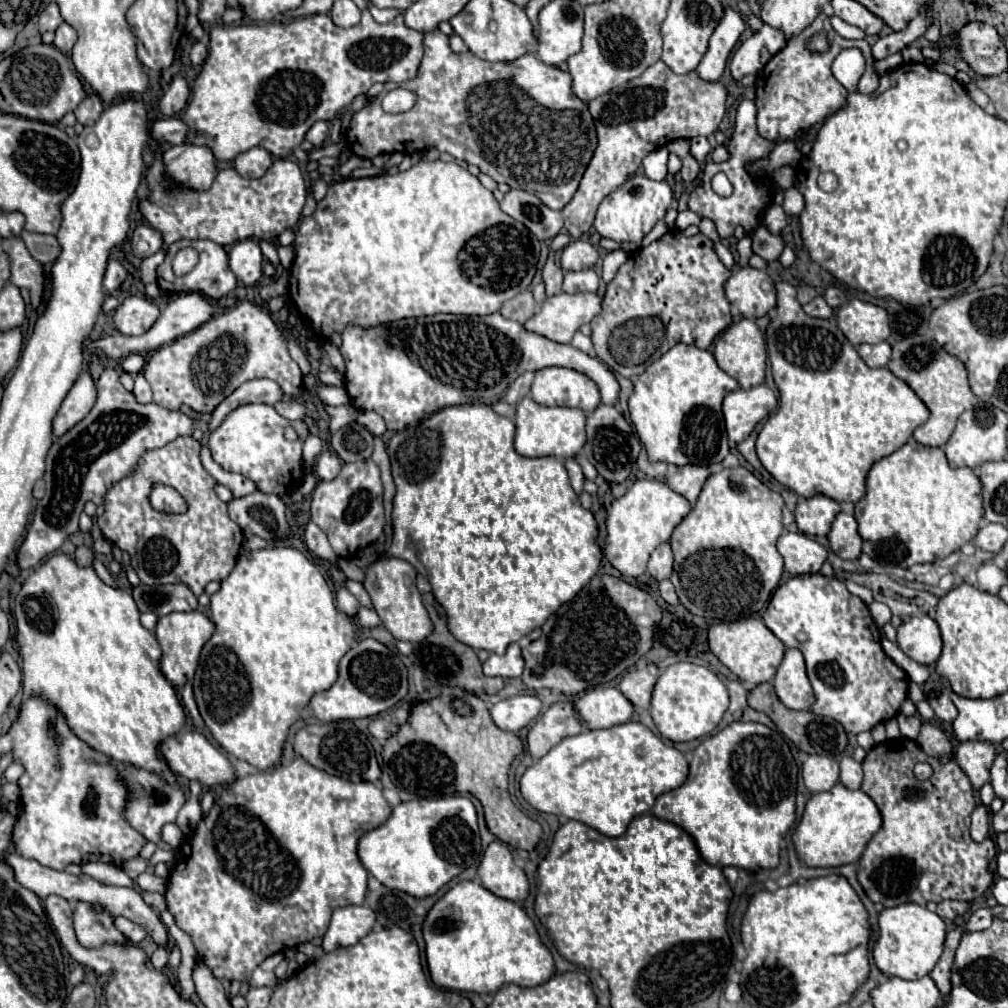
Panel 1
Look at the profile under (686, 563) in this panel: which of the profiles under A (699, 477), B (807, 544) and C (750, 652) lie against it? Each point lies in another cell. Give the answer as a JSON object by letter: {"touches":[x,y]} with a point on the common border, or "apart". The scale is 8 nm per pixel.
{"A":{"touches":[702,487]},"B":{"touches":[779,552]},"C":{"touches":[735,620]}}

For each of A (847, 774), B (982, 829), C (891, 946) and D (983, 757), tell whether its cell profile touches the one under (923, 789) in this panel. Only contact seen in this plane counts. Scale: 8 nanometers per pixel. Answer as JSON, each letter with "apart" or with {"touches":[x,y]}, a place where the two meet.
{"A":{"touches":[863,775]},"B":{"touches":[970,825]},"C":{"touches":[902,904]},"D":{"touches":[965,773]}}

